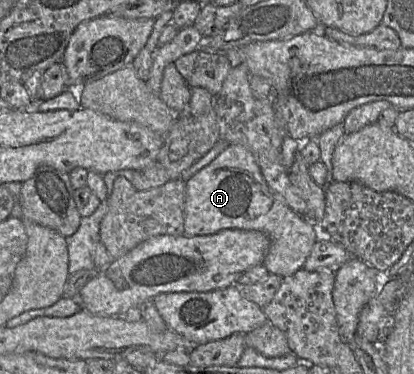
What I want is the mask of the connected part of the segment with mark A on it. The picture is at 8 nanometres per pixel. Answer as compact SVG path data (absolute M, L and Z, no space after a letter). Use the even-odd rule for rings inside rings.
M229 144L185 183L184 234L208 235L232 228L261 231L270 239L262 265L271 274L285 277L302 268L320 237L316 224L292 210L270 189L253 155L242 145Z

